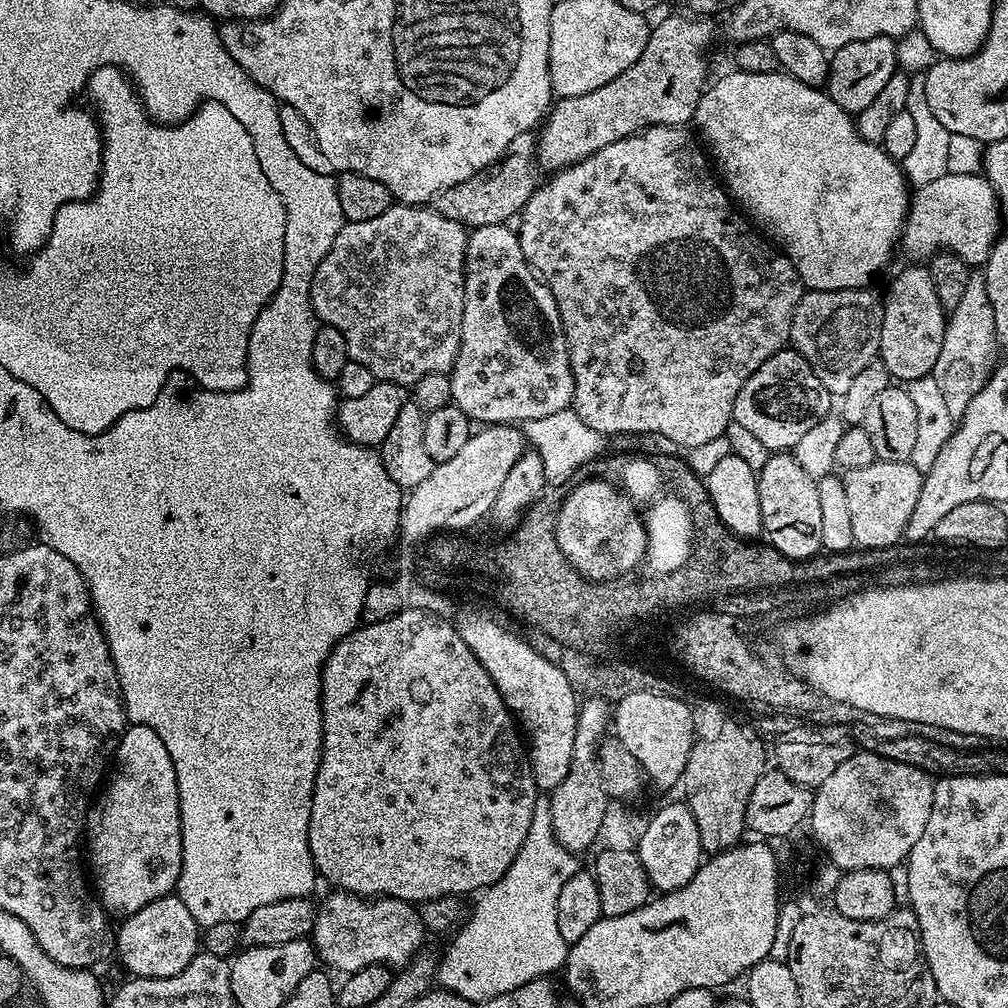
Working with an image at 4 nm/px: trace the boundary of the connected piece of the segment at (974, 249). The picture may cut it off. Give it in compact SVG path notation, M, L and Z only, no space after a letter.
M948 172L911 193L899 247L916 262L927 261L937 252L947 250L970 266L983 266L1001 234L1000 218L1000 199L987 176Z

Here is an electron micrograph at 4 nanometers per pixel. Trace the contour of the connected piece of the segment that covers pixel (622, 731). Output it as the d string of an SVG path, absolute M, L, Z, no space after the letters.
M639 692L626 694L626 698L615 701L614 704L614 736L630 750L630 754L634 754L643 768L643 775L649 781L652 779L660 788L672 788L675 784L677 787L681 783L694 743L691 707L682 701L680 696L670 696L666 692Z

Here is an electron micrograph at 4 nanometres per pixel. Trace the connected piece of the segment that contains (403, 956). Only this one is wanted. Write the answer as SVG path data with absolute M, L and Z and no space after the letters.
M339 890L329 893L324 901L319 901L310 937L317 957L323 963L325 960L329 969L337 968L343 974L351 974L366 966L383 964L389 969L400 970L423 949L420 947L426 931L417 909L407 900L395 900L392 896L365 898Z

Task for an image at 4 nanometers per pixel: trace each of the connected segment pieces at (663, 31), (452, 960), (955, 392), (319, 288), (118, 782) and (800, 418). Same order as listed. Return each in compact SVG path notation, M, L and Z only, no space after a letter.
M695 14L683 15L668 16L651 25L646 50L642 50L638 62L634 62L630 70L622 70L618 78L606 82L606 86L598 86L598 90L590 90L590 94L566 96L551 105L536 141L536 163L543 171L545 168L545 173L555 174L561 168L582 162L590 158L590 154L602 150L602 146L610 146L610 142L618 142L645 128L684 126L695 117L700 93L709 79L707 56L708 47L712 44L713 21Z
M538 802L534 806L534 818L530 818L530 830L526 830L526 842L518 850L514 862L506 870L506 874L498 882L479 893L480 901L476 909L449 939L448 949L444 957L440 956L435 979L439 987L446 992L453 992L467 1000L489 1000L498 998L498 994L506 994L510 990L518 990L518 986L526 986L526 982L551 977L551 972L559 973L564 961L568 958L570 945L564 941L558 931L558 894L562 886L569 881L575 872L581 871L577 857L566 846L556 841L552 833L552 819L548 813L548 804Z
M969 279L962 302L958 302L958 306L947 313L942 351L938 353L938 362L934 362L931 374L934 382L938 382L952 417L959 418L966 414L966 406L970 406L974 394L982 390L982 386L992 375L992 354L996 348L998 349L998 341L994 326L994 306L990 306L983 279Z
M393 203L391 208L386 210L386 214L378 214L378 218L369 218L366 222L347 222L344 229L338 234L338 238L334 238L334 246L330 246L330 250L326 254L326 258L322 258L322 262L318 266L318 270L312 279L312 308L316 311L316 319L321 325L338 330L342 334L342 338L346 338L346 346L348 347L348 358L354 362L362 362L362 366L366 366L366 370L370 370L370 374L374 374L377 381L389 380L391 384L402 384L411 386L414 382L418 382L418 378L422 378L426 374L438 374L439 372L451 373L453 364L456 363L456 355L460 349L460 335L462 334L462 310L464 309L464 255L466 254L466 246L468 245L468 232L463 224L452 221L450 218L443 217L435 207L417 206L415 204Z
M129 723L125 727L107 784L100 804L98 800L88 809L86 860L92 863L92 872L96 875L94 892L100 903L109 913L117 912L117 917L123 918L169 895L182 870L176 771L162 738L158 738L150 726Z
M794 350L775 352L738 390L732 419L735 427L745 428L769 453L792 450L802 434L830 412L833 397L818 382L818 374Z

